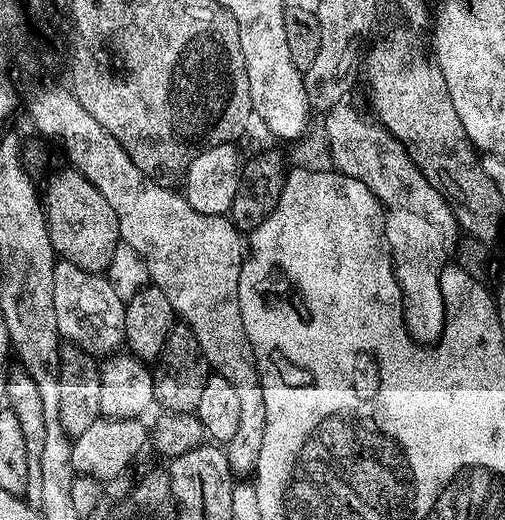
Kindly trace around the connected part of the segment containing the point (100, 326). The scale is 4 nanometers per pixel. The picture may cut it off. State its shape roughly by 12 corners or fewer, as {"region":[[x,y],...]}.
{"region":[[54,267],[65,342],[97,359],[125,344],[125,298],[107,276]]}

